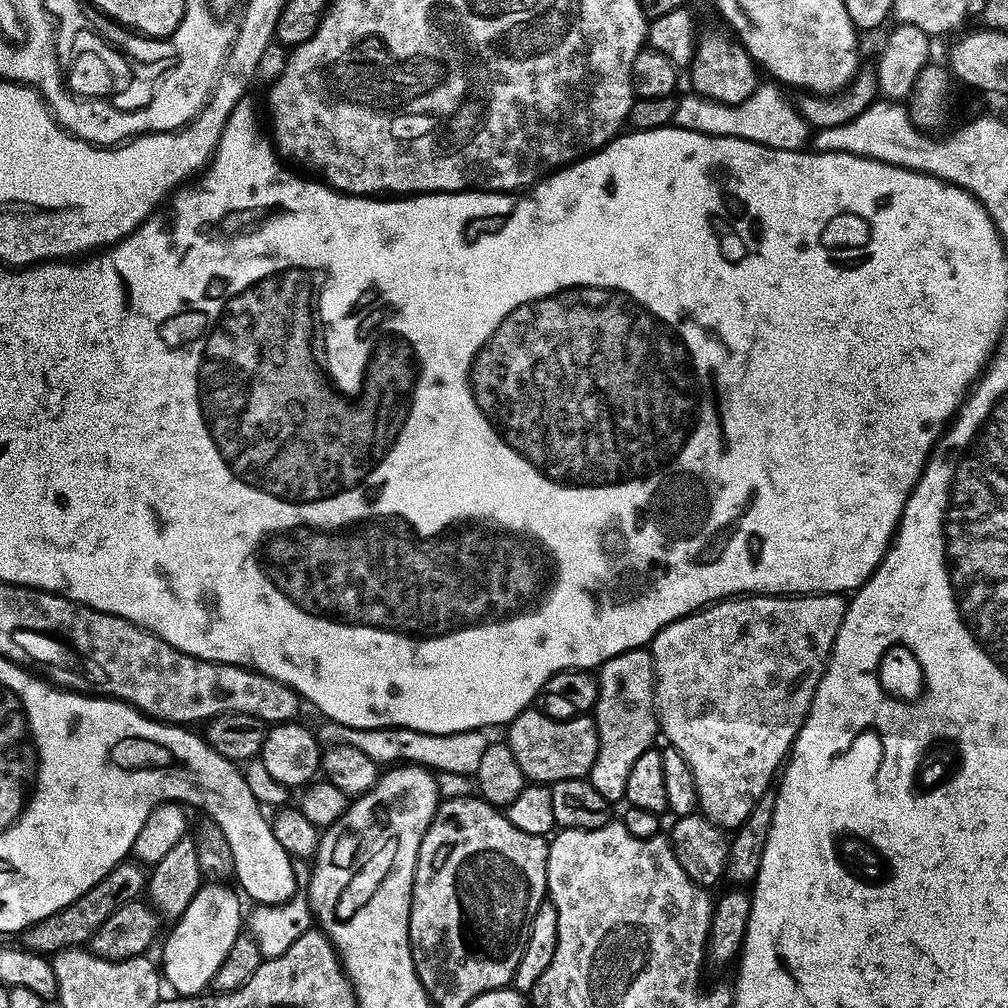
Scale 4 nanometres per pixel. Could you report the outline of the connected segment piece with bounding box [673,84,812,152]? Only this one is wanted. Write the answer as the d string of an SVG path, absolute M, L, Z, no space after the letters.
M759 85L750 99L737 107L713 105L704 97L687 94L677 101L673 125L694 133L706 133L720 137L742 138L770 149L784 149L791 152L803 151L811 141L812 128L803 115L788 102L777 85Z

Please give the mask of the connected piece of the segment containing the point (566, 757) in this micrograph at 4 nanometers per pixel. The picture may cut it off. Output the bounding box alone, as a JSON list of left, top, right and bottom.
[506,710,598,786]

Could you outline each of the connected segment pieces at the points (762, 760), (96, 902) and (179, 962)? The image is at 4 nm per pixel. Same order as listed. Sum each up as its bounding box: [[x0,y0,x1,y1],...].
[[652,595,848,828],[22,863,149,958],[162,882,246,997]]

